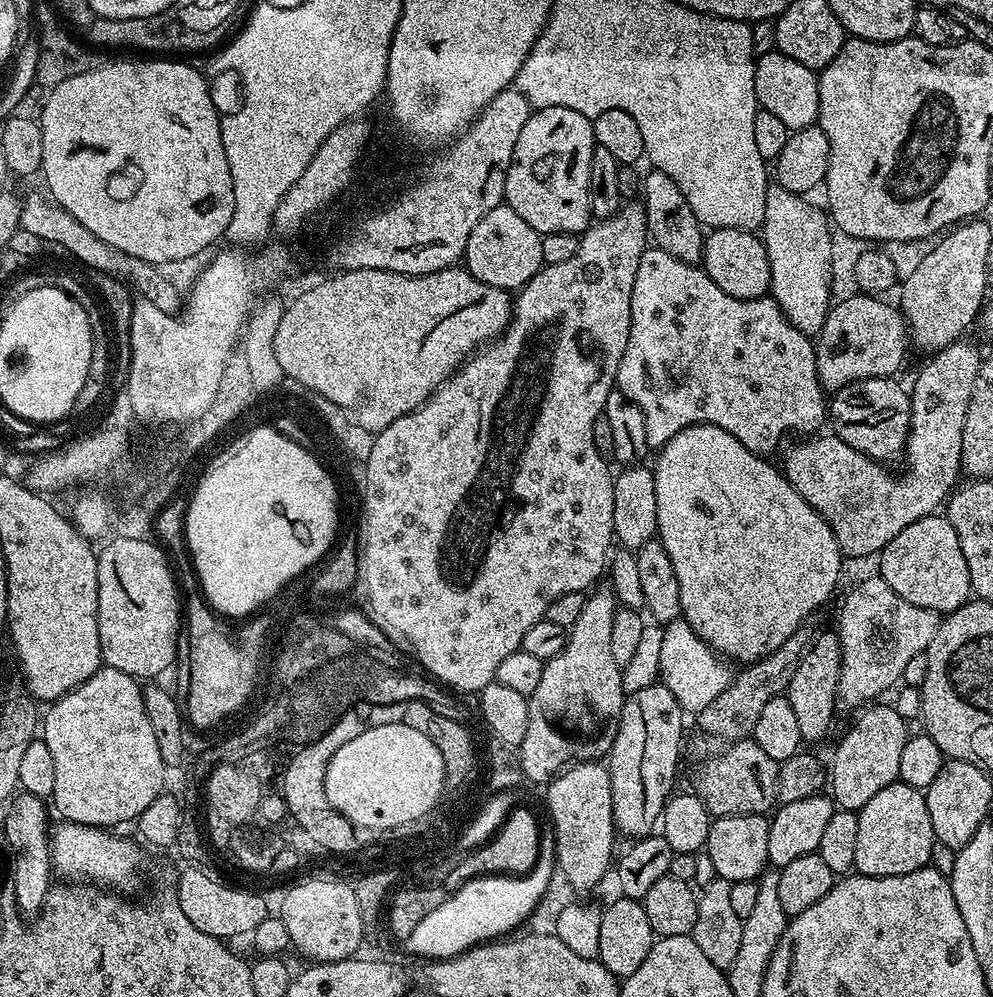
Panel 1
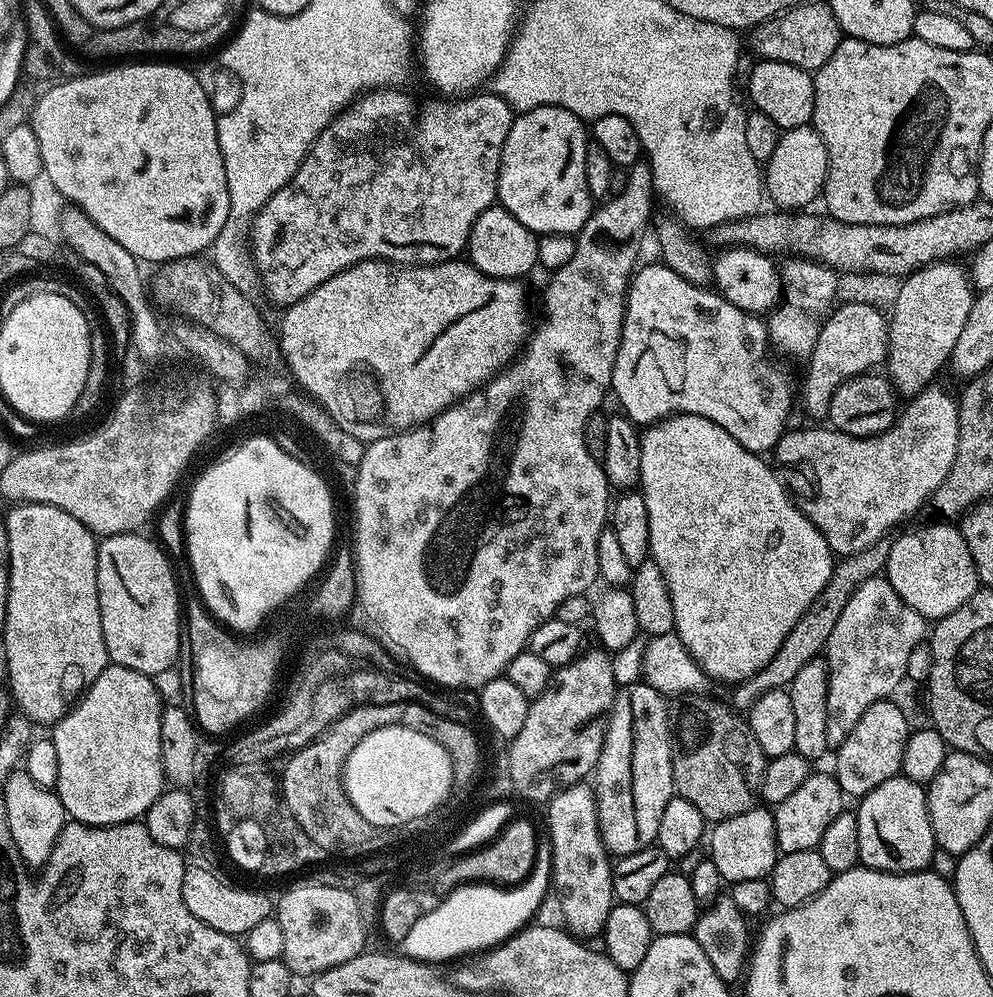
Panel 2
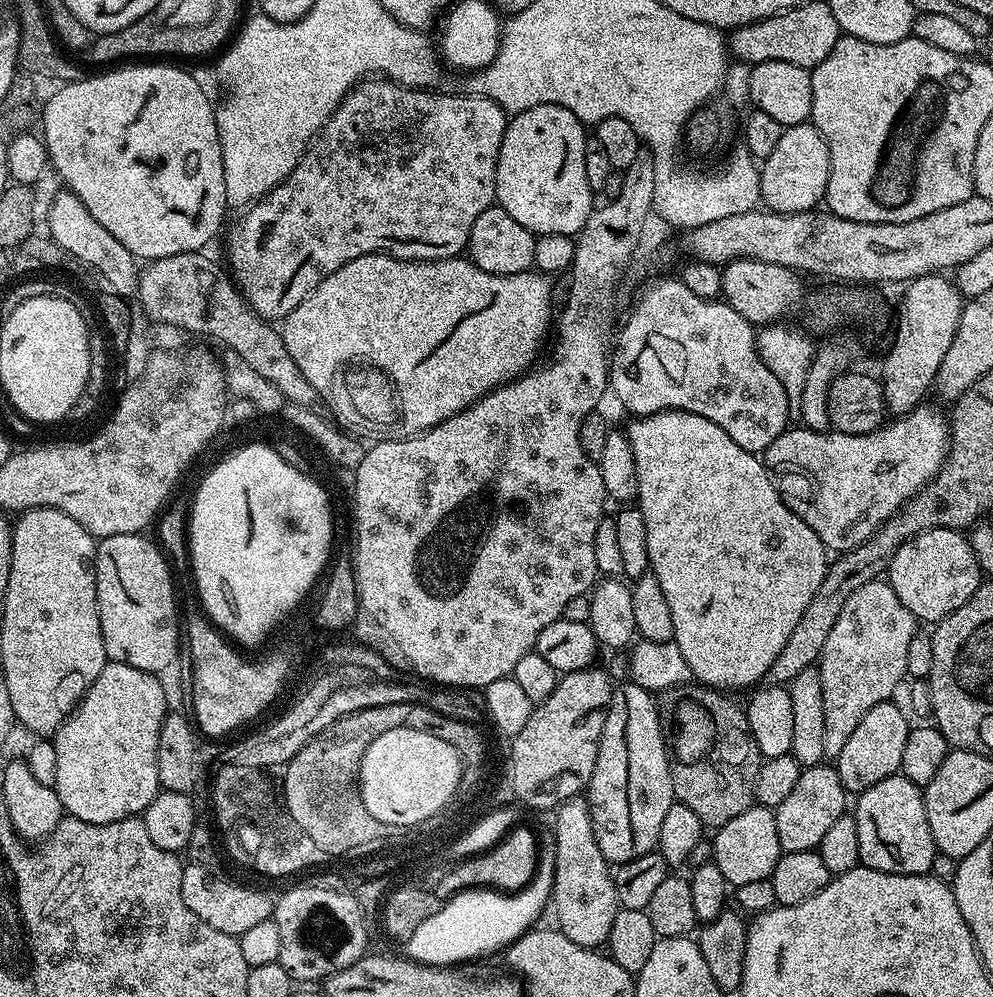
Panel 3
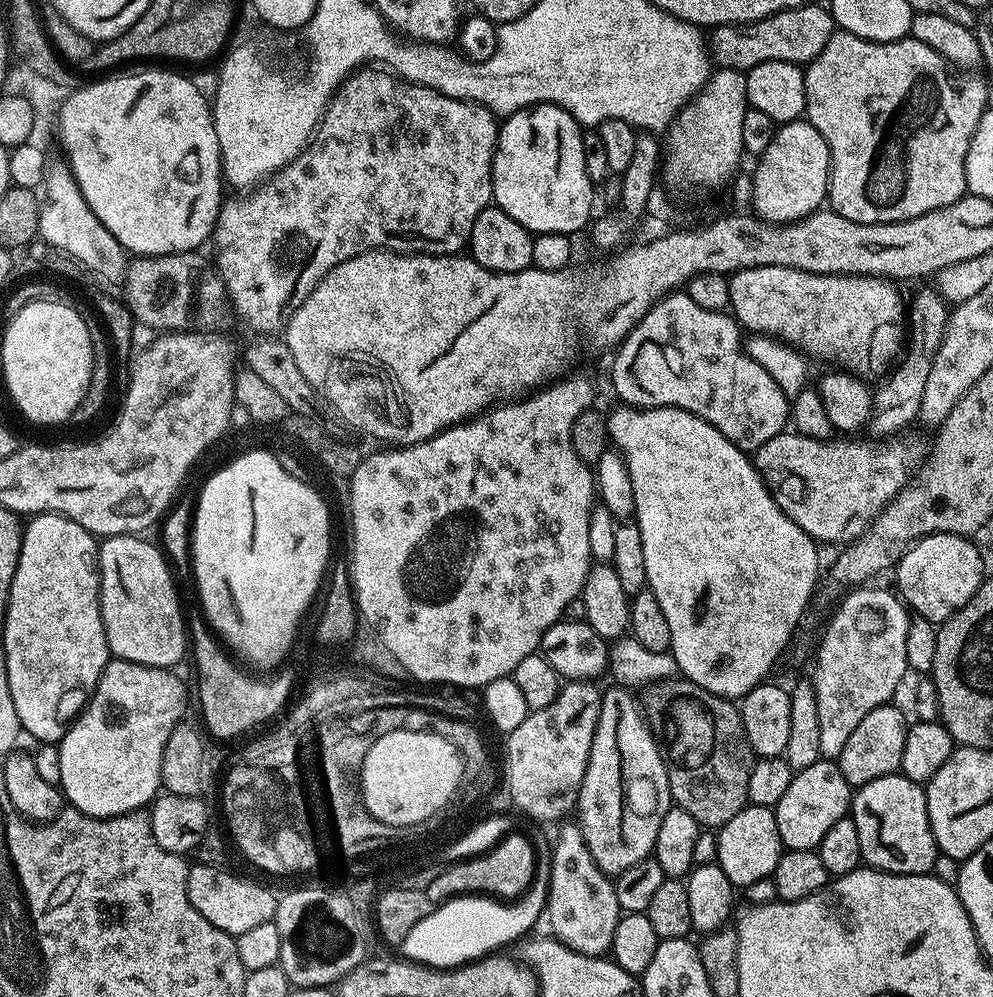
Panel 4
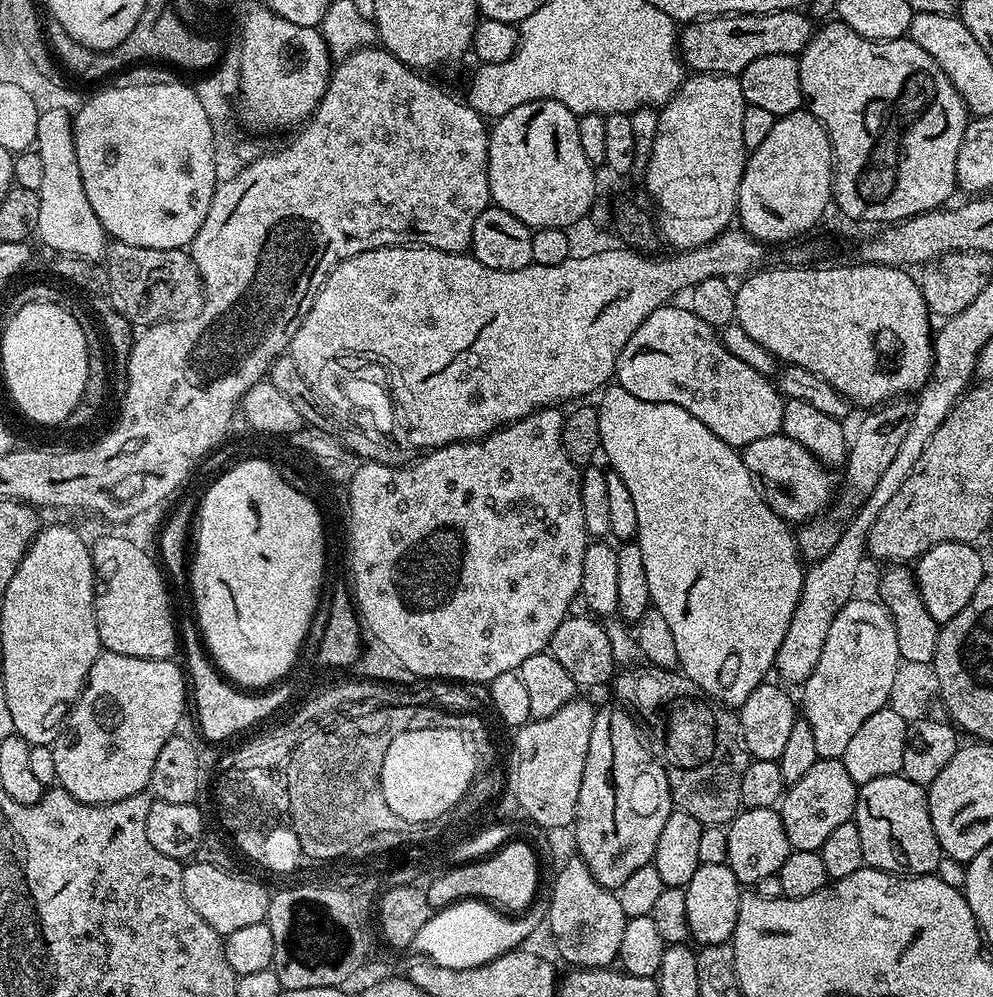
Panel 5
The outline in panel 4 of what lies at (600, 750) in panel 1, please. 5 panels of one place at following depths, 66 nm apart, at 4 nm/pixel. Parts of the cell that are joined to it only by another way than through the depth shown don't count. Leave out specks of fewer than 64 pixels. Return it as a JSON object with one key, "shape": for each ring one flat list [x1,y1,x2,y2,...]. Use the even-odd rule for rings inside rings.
{"shape":[[568,682,561,687,560,693,554,698,554,702,550,702,550,706,546,706,537,712,529,712,528,717,522,722,522,726,518,726,518,730,507,733,508,753,504,756,504,776,502,775,503,787,507,789,508,796,515,798,522,806,522,813,525,817,529,816,532,820,560,820,563,821,568,811,577,807,580,799,580,787,582,786,582,778,586,774,586,766,590,758,590,746,594,742,594,730,598,726,598,714,600,713,601,689,596,689,597,685,592,682]]}

